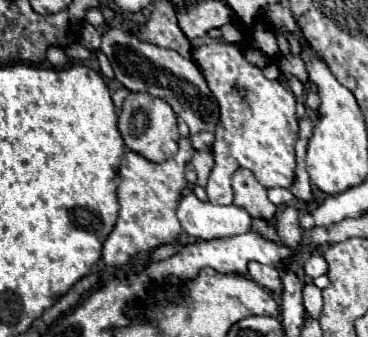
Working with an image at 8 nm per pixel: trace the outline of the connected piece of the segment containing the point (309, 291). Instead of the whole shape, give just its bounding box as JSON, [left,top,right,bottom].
[304,283,322,319]

